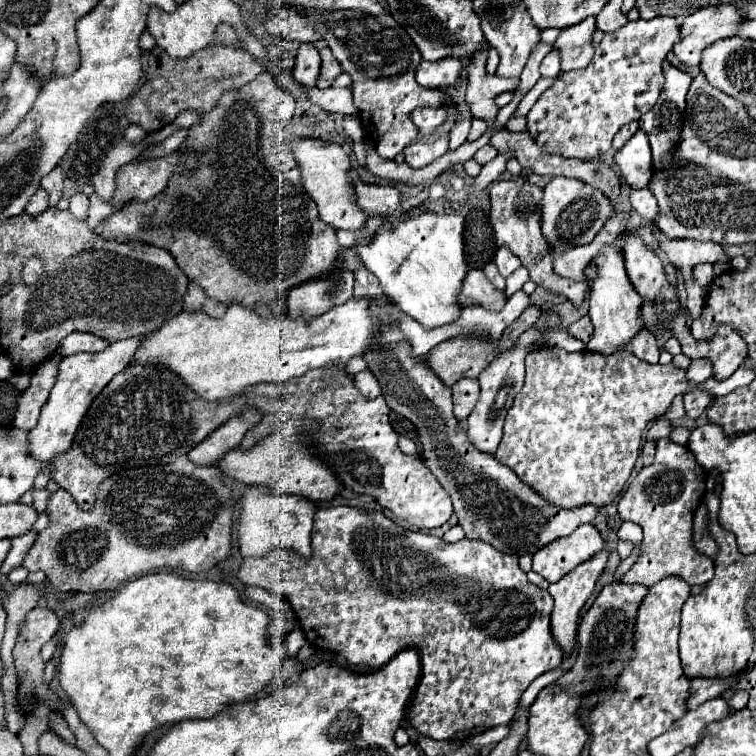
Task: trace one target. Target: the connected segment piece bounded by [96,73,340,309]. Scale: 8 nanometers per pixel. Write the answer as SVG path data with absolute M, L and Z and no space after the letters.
M262 73L258 75L258 79L254 79L252 83L236 89L236 91L228 91L220 101L218 105L204 115L202 123L192 127L190 129L190 135L186 139L186 143L180 147L180 151L188 149L188 151L198 151L200 153L200 169L196 169L194 173L186 175L174 175L170 179L170 185L164 193L156 195L154 199L146 201L146 203L130 203L126 205L124 209L120 209L118 213L106 217L98 227L96 227L96 233L106 239L106 241L118 241L118 243L126 243L126 241L144 241L148 245L154 245L154 247L162 247L166 251L170 251L176 259L176 263L180 265L180 269L190 277L190 281L194 281L196 285L200 285L208 297L216 297L216 301L228 301L228 303L242 303L246 305L248 309L254 309L258 303L262 305L272 305L278 301L278 297L284 293L284 291L290 291L306 281L312 281L312 279L318 279L322 275L326 275L336 259L338 259L338 241L336 241L336 231L326 225L320 215L318 215L318 209L316 209L316 203L310 199L310 195L304 191L304 185L302 185L302 177L298 173L298 165L294 163L294 157L288 149L284 147L276 147L274 145L274 129L282 129L282 119L292 119L294 115L294 97L286 91L282 91L274 77L270 73Z

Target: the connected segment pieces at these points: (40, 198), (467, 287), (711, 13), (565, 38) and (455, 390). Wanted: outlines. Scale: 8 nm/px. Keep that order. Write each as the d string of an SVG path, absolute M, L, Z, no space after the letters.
M38 189L38 191L32 195L30 203L26 205L26 213L28 213L28 215L40 215L40 213L44 213L46 209L48 209L46 191L44 191L44 189Z
M470 269L462 283L460 301L466 305L486 305L486 309L502 309L506 295L498 291L480 269Z
M736 5L720 7L702 7L688 15L680 26L682 39L674 45L676 57L690 67L700 65L702 51L718 39L728 39L738 35L738 25L746 17Z
M588 17L578 25L562 29L560 37L554 43L554 49L558 49L562 55L562 71L584 69L586 65L590 65L594 55L592 47L594 31L596 31L596 17Z
M462 379L452 385L452 395L454 395L454 415L458 421L466 419L468 413L474 409L478 401L480 385L476 379Z

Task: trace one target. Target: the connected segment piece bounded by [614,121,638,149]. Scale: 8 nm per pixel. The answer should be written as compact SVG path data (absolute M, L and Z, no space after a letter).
M634 121L634 123L630 123L630 125L624 125L618 133L616 133L616 137L614 137L614 149L620 149L630 137L632 137L632 133L638 129L638 121Z

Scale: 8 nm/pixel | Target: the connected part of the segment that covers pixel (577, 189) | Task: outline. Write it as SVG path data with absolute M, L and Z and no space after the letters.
M554 177L546 185L542 199L542 231L546 241L552 245L552 253L558 255L574 247L588 245L614 215L614 211L616 207L600 189L594 189L592 185L586 185L578 179Z

